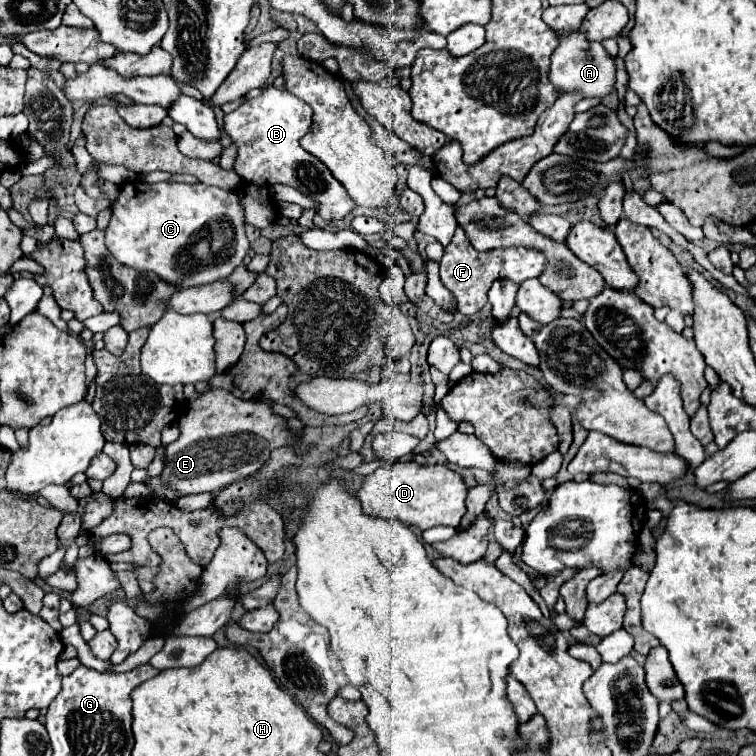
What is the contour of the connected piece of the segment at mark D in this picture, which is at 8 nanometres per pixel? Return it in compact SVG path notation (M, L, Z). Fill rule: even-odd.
M400 460L386 464L364 478L362 488L356 492L360 498L362 510L370 516L394 518L402 520L420 530L428 530L432 526L454 526L458 528L462 516L466 514L464 498L466 484L462 476L450 470L446 464L426 464L420 466L414 460Z

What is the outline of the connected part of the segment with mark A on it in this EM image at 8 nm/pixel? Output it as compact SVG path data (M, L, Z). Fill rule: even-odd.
M576 28L576 32L566 32L566 36L558 36L558 48L552 54L548 76L560 94L574 92L582 98L606 98L616 90L616 64L612 56L600 42L586 40L586 32L582 32L582 28Z

